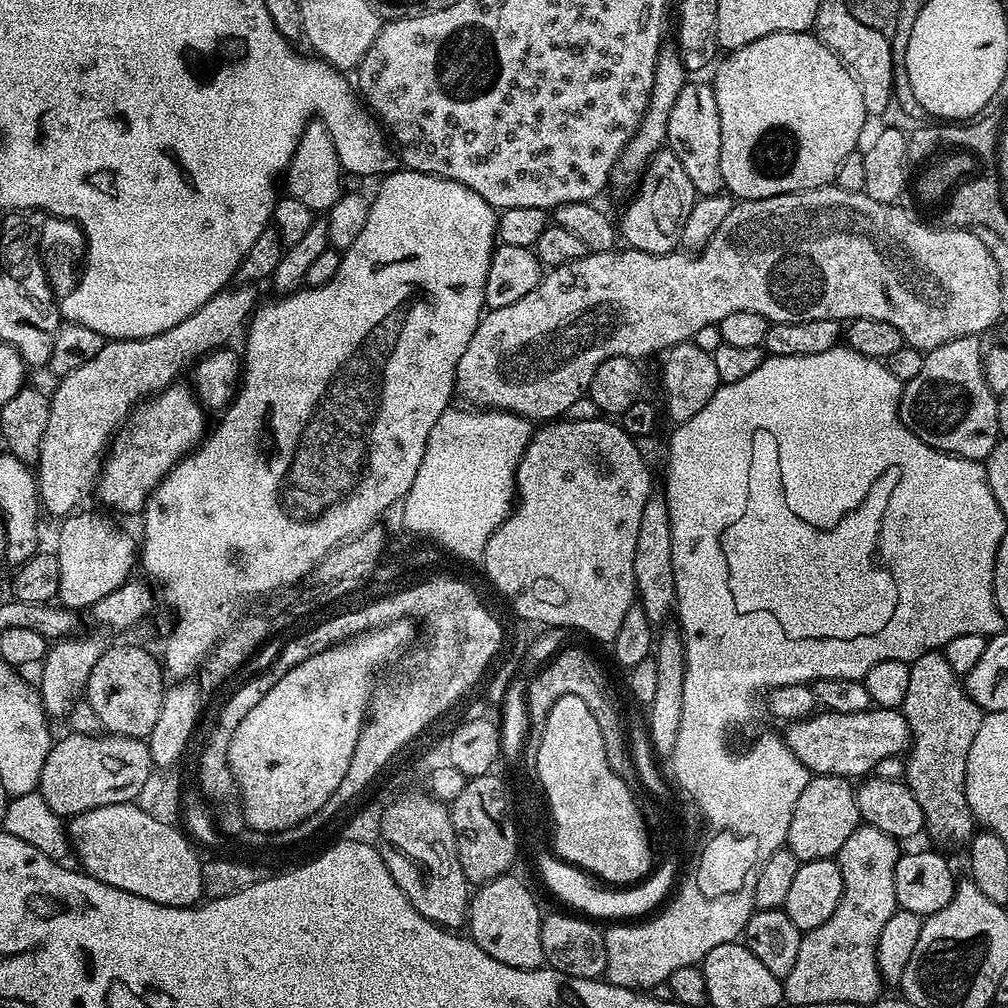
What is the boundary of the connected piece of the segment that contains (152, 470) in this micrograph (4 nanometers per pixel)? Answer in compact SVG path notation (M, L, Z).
M173 382L140 401L116 433L100 469L98 496L100 492L102 503L120 512L139 513L164 475L204 439L206 409L196 399L195 391L187 383L180 383Z

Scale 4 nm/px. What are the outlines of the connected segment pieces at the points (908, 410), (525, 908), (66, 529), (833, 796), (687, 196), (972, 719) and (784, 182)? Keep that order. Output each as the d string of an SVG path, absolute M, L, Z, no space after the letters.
M963 336L927 353L922 362L922 370L915 378L910 378L908 384L903 385L900 393L900 417L915 436L926 442L926 446L934 446L952 456L983 462L1002 437L998 426L998 396L990 390L984 377L984 352L980 348L980 342L980 336Z
M505 874L488 880L484 884L479 885L475 889L474 895L470 900L468 909L467 927L472 927L470 938L479 948L486 954L490 954L490 958L494 958L498 962L502 962L506 966L514 966L518 970L532 970L539 968L545 963L544 947L542 946L542 911L536 905L536 900L532 897L532 892L513 874Z
M80 510L71 513L61 521L54 553L59 560L59 590L57 601L66 608L75 612L89 609L92 604L104 598L118 586L131 579L133 568L135 570L138 562L138 542L132 538L120 525L112 519L96 512L84 512Z
M813 775L792 811L786 846L802 862L830 860L839 854L842 842L846 842L861 823L853 781L846 776Z
M661 150L653 156L644 170L644 175L640 177L640 183L632 198L620 220L618 218L618 232L623 243L646 254L677 251L681 247L680 239L686 226L686 217L690 215L698 194L686 175L686 170L682 170L682 162L678 162L674 153Z
M943 651L924 652L911 661L909 668L909 688L901 708L910 737L904 782L922 807L924 832L932 840L931 845L942 852L961 851L976 832L975 817L965 794L965 770L970 745L984 713L969 698L961 677L954 674Z
M775 32L741 48L733 48L725 56L728 57L715 65L716 77L711 77L710 80L714 98L718 98L718 122L722 122L722 178L725 189L737 201L741 201L774 198L778 194L829 187L835 181L838 166L842 166L846 154L857 151L859 144L856 143L864 132L864 120L866 121L866 113L862 106L862 90L858 90L858 82L848 73L846 66L842 66L840 59L821 40L808 32Z

